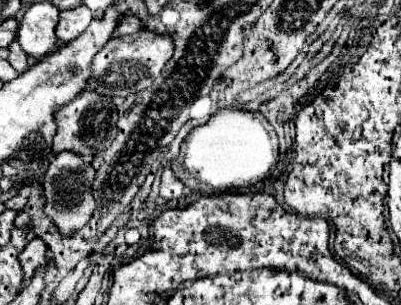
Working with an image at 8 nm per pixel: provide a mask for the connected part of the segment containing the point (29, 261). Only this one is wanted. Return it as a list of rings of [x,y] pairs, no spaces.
[[[33,239],[33,241],[29,241],[27,247],[19,253],[19,263],[21,263],[21,267],[23,267],[25,281],[31,279],[35,267],[39,267],[39,263],[47,263],[45,251],[47,251],[45,241],[41,241],[41,239]]]

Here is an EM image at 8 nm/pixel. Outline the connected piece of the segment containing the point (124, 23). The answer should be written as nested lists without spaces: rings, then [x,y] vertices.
[[[125,15],[125,17],[121,19],[121,23],[119,23],[119,31],[115,31],[115,35],[137,33],[137,31],[141,31],[141,27],[143,27],[141,19],[137,19],[135,15]]]

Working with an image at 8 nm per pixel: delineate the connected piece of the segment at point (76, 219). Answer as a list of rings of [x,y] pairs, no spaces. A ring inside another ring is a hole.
[[[71,151],[57,153],[49,169],[43,175],[43,195],[45,205],[43,213],[55,223],[61,237],[71,237],[75,231],[85,227],[95,211],[95,199],[93,199],[93,181],[95,181],[95,169],[89,161],[85,161],[81,155],[73,155]]]

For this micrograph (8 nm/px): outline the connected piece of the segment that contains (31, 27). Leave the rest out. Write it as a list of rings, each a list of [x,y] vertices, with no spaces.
[[[49,1],[31,5],[29,11],[23,15],[17,41],[31,59],[39,61],[57,47],[55,35],[57,17],[59,11]]]

